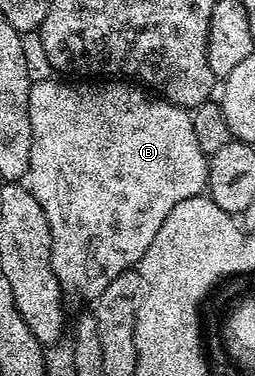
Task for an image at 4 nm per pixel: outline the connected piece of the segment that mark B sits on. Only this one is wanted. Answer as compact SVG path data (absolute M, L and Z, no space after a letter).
M51 79L31 84L28 95L28 115L32 123L32 155L24 184L32 191L32 195L36 195L40 207L44 207L44 215L48 219L48 231L50 232L52 271L59 284L67 294L91 293L91 295L97 295L102 292L102 288L109 281L116 279L116 275L133 270L141 262L152 239L156 239L156 231L160 231L164 219L168 219L168 211L172 211L172 207L176 207L176 203L184 203L184 199L201 194L205 190L208 154L200 151L200 143L196 143L196 131L192 131L191 114L187 110L181 109L180 106L173 105L171 101L155 99L148 95L145 88L134 83L127 83L122 79L99 84L102 85L99 89L93 89L90 86L93 84L90 83L69 85L66 81L69 80Z

